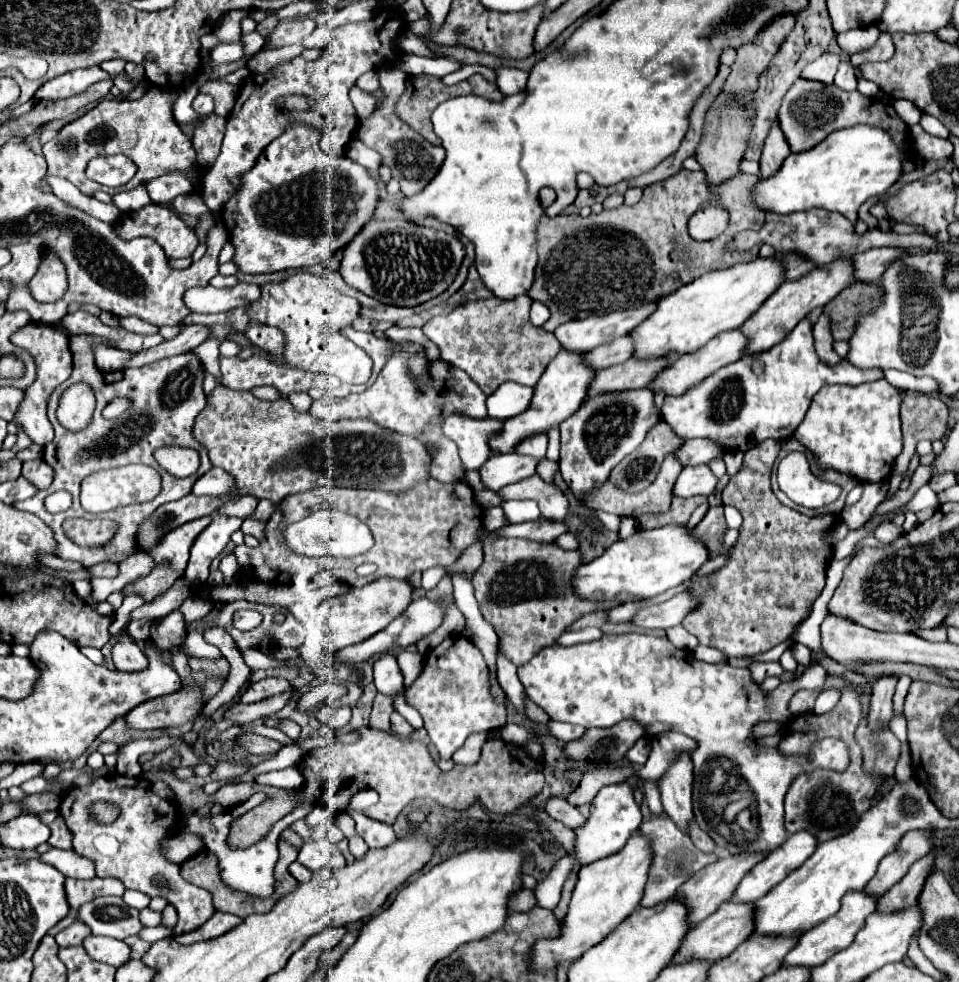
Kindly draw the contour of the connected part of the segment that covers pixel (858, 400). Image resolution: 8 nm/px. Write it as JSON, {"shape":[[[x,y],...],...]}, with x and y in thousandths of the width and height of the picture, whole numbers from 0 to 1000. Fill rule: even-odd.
{"shape":[[[924,387],[903,389],[897,393],[859,393],[847,407],[838,430],[830,436],[828,446],[849,462],[857,479],[874,479],[897,491],[918,491],[928,487],[932,468],[941,460],[938,436],[938,395],[928,393]]]}

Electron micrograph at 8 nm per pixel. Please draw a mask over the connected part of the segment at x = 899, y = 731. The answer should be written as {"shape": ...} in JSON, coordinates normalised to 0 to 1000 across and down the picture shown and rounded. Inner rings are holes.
{"shape":[[[932,725],[930,735],[928,735],[928,743],[934,747],[934,752],[938,756],[945,756],[945,731],[943,731],[943,727]]]}

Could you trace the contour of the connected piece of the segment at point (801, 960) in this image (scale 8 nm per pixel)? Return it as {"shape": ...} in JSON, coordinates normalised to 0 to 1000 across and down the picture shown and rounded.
{"shape":[[[901,906],[884,908],[878,914],[878,925],[874,931],[863,935],[863,939],[857,939],[855,943],[851,943],[851,947],[843,947],[843,951],[834,953],[832,963],[818,976],[818,984],[855,984],[872,969],[884,965],[891,959],[895,947],[899,947],[903,935],[913,927],[913,919],[916,919],[916,914]]]}

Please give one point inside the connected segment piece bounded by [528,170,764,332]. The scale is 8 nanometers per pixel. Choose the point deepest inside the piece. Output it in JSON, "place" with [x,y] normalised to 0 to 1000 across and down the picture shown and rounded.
{"place":[610,270]}

